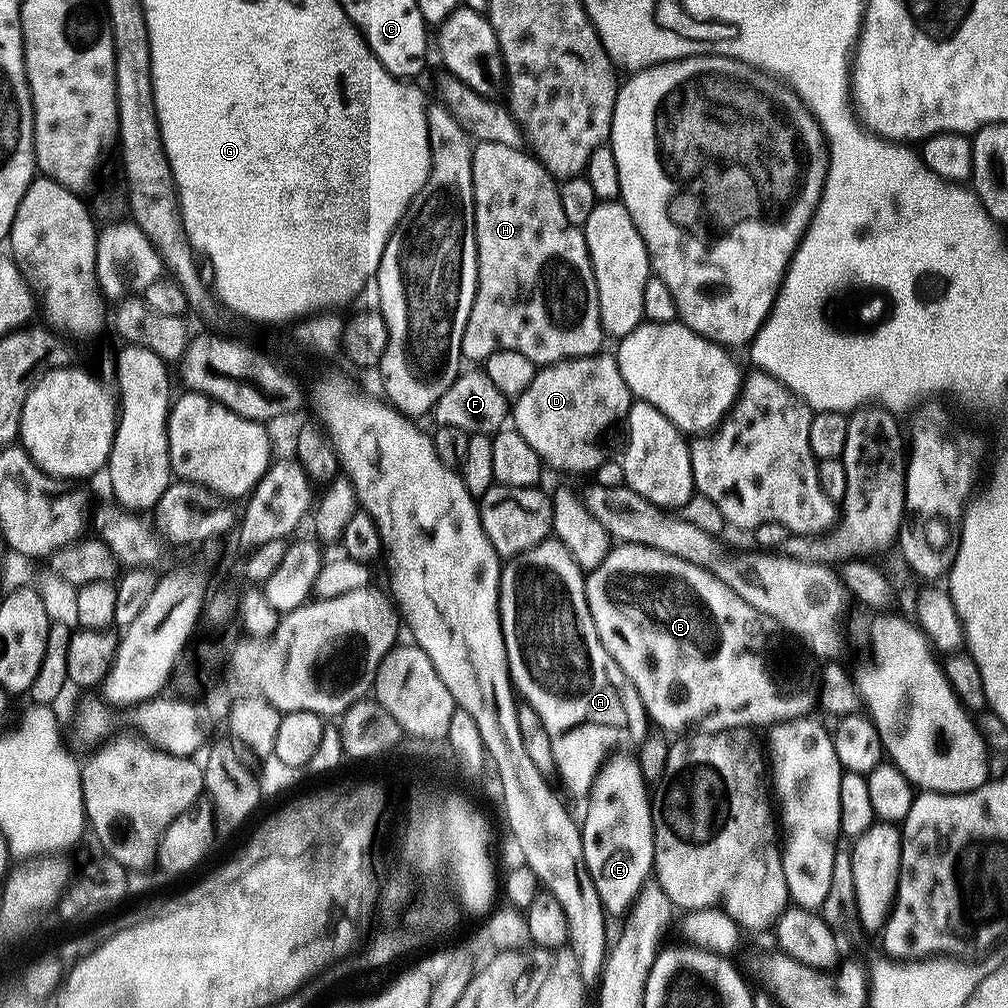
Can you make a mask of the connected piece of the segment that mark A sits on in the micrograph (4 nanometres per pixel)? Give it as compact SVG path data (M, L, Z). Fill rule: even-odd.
M555 538L543 540L538 546L526 550L522 554L511 557L501 567L500 570L500 625L504 635L504 645L506 646L506 658L508 659L508 674L512 677L515 691L522 697L523 703L533 708L541 719L541 725L545 728L546 734L550 738L550 748L553 751L553 762L559 776L561 775L565 782L572 788L577 788L581 794L587 793L592 787L592 781L595 779L601 764L608 759L615 744L620 744L629 736L633 742L639 742L648 735L650 731L650 721L648 713L644 711L644 704L640 701L640 695L636 687L626 678L626 674L610 658L606 646L602 646L602 638L598 638L598 630L594 626L594 618L590 614L590 606L586 598L584 589L585 573L574 562L574 558L568 553L567 548Z

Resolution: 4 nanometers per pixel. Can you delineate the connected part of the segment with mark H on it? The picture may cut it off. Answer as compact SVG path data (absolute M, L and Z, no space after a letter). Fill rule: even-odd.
M479 142L472 149L472 197L474 198L474 222L476 223L476 293L470 306L470 318L466 318L466 330L462 334L462 356L465 361L483 362L498 350L518 350L526 354L537 366L557 364L560 360L575 360L577 356L595 356L606 341L604 327L600 325L600 299L596 289L596 275L592 272L592 260L588 257L588 243L581 225L570 222L562 210L562 198L557 181L523 147L502 146L498 142Z

